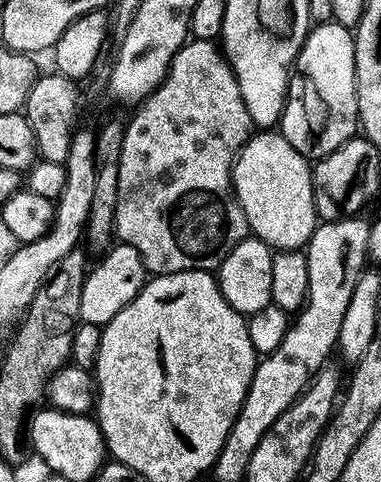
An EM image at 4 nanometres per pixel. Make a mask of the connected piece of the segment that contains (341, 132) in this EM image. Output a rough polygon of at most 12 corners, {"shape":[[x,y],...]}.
{"shape":[[328,21],[296,59],[282,134],[309,161],[358,135],[353,32]]}

